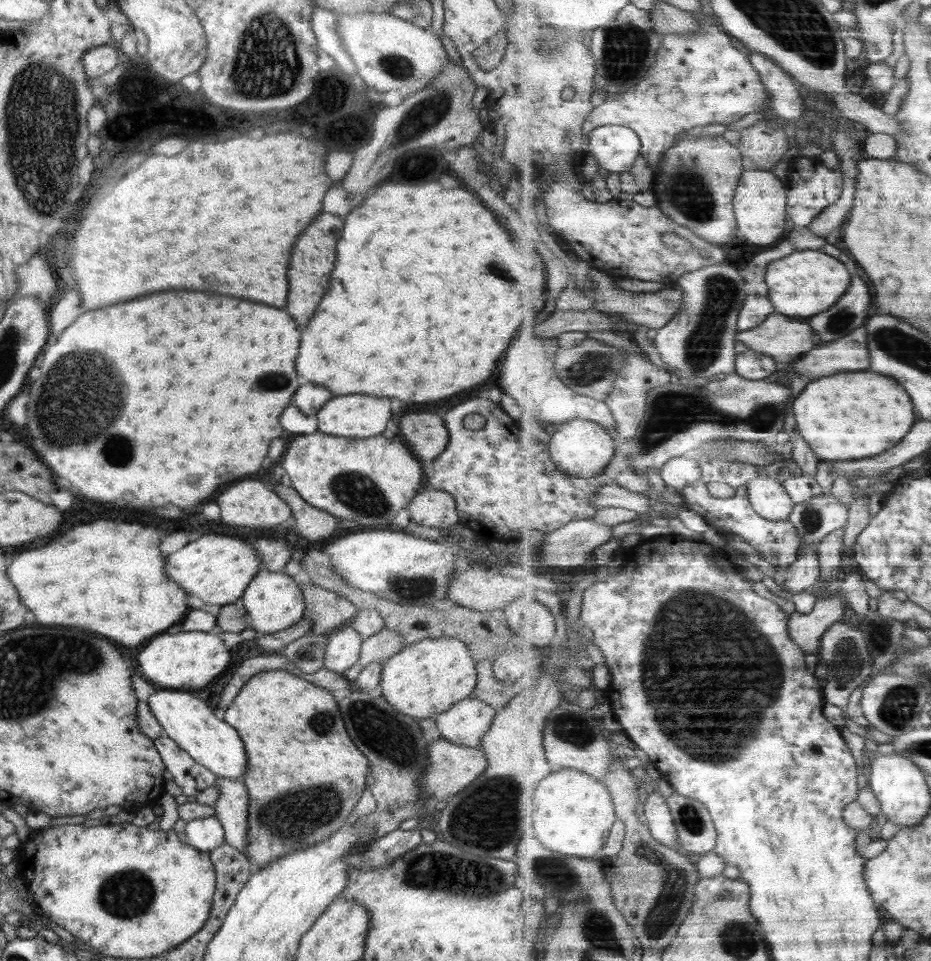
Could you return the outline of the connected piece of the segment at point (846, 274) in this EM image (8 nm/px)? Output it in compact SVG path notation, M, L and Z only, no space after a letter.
M822 249L795 252L770 264L766 274L766 284L770 287L770 298L776 302L776 313L809 320L836 306L852 286L852 272L844 262L826 254Z

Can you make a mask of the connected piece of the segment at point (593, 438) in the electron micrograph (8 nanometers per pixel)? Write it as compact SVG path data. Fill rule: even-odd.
M578 418L563 422L553 429L554 435L549 445L556 464L572 475L594 478L604 473L614 458L615 436L606 427L589 419Z

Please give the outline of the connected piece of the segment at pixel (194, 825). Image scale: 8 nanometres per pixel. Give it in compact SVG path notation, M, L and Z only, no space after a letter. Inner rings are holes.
M215 815L187 821L184 834L188 844L204 852L222 846L225 841L223 826Z

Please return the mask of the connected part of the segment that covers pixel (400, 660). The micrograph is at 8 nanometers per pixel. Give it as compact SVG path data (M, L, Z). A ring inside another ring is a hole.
M426 638L392 655L382 665L382 696L398 712L419 720L435 719L453 704L471 697L477 684L478 672L468 646L460 640Z

